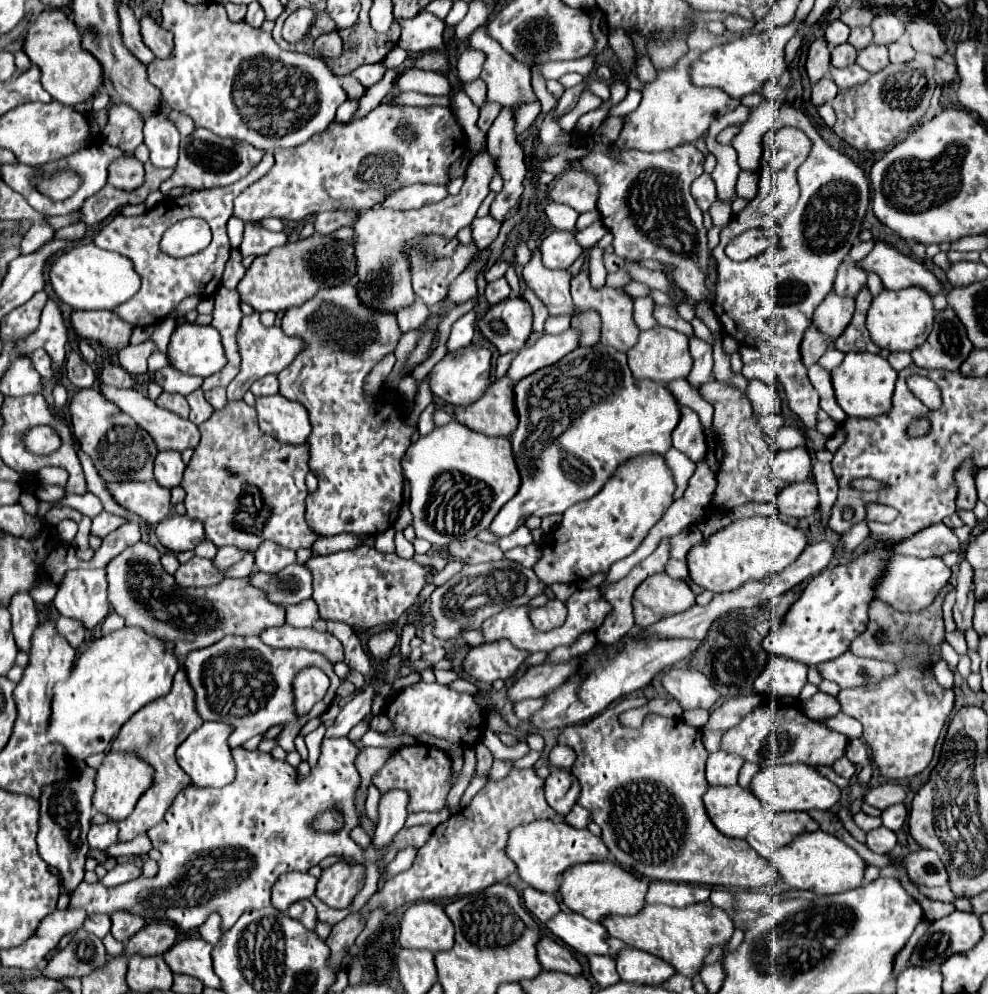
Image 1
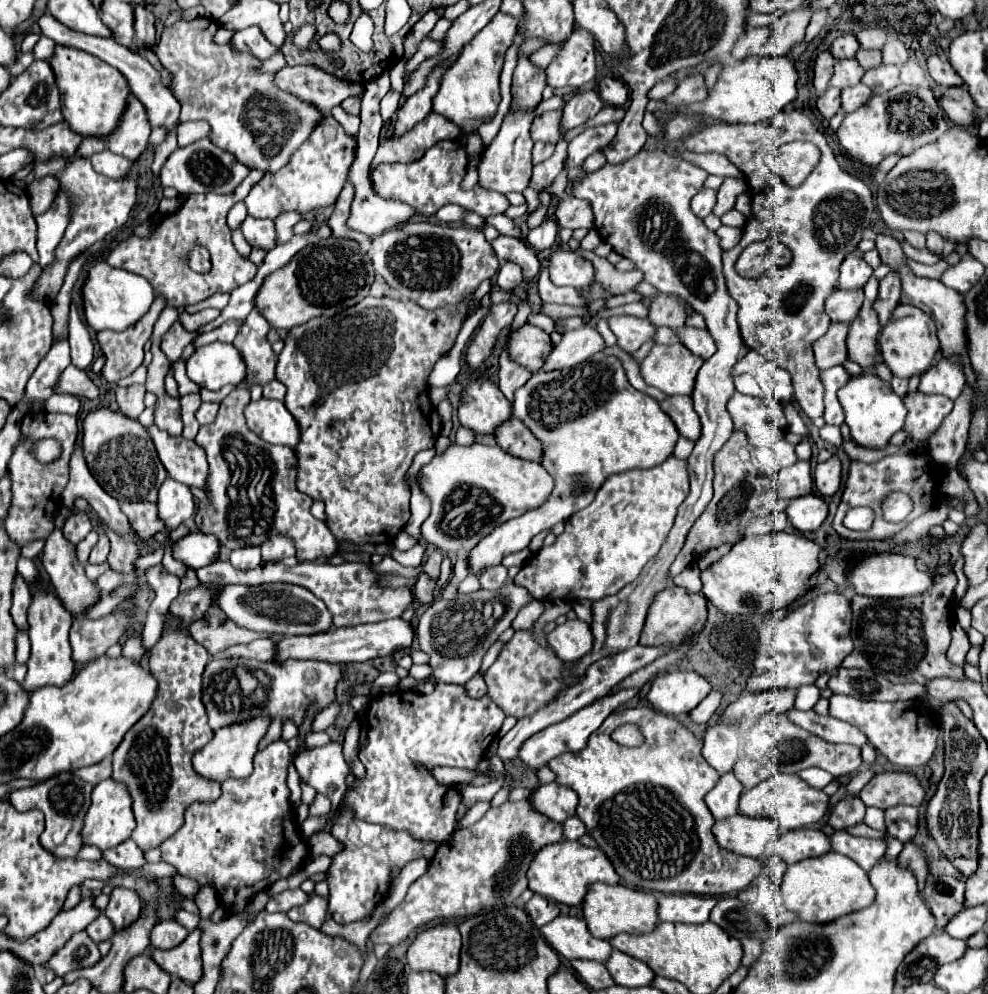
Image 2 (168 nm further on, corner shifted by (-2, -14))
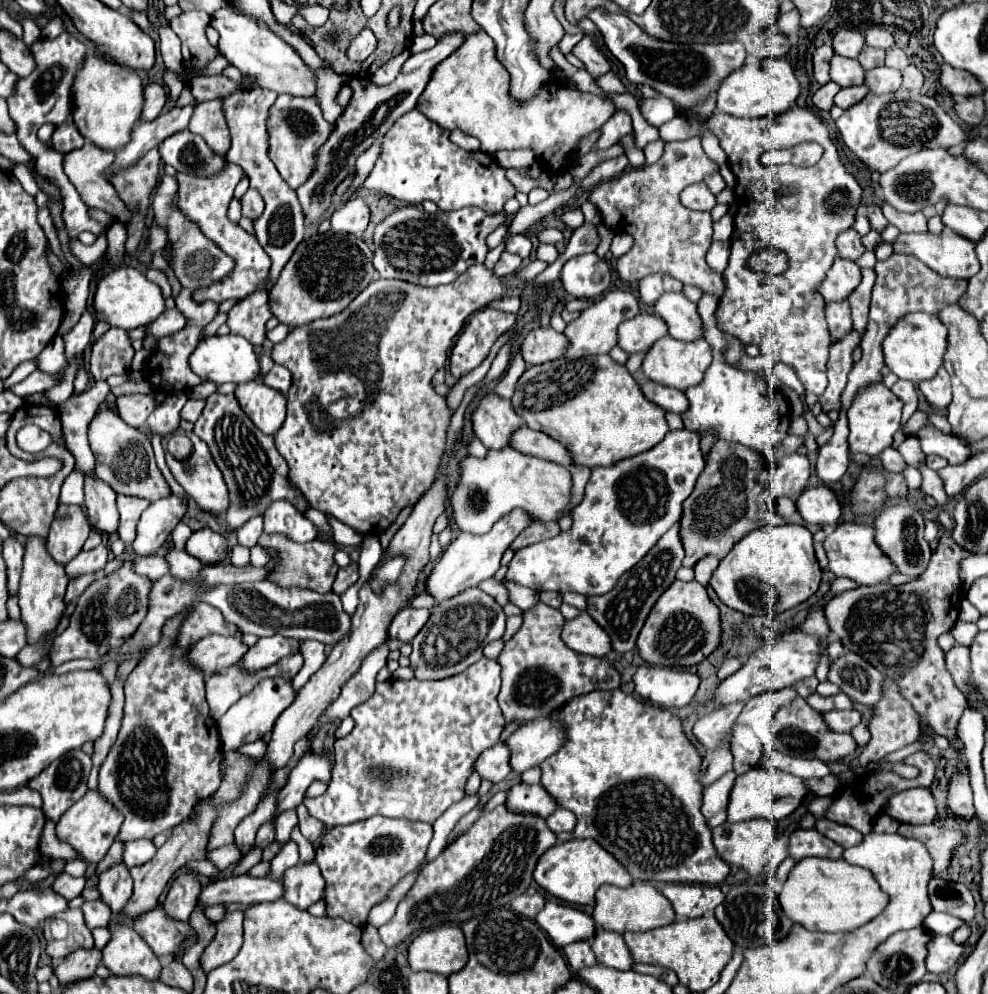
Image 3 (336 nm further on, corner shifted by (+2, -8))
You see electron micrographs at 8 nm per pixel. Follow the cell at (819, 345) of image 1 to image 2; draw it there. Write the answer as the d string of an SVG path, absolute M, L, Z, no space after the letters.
M832 324L830 330L820 340L816 340L814 356L816 356L816 366L820 370L842 364L848 358L846 356L846 334L848 334L846 324Z

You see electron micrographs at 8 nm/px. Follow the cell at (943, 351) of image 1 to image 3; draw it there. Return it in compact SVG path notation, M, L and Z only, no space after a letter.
M944 368L938 370L938 374L930 380L924 380L918 384L920 392L926 396L926 400L934 406L934 408L948 408L948 404L952 402L952 386L950 386L950 376Z

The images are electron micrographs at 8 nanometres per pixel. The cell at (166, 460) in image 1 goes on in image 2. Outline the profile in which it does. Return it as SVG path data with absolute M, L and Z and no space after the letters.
M166 478L158 492L158 516L166 530L178 528L182 522L192 518L196 512L196 502L188 486Z

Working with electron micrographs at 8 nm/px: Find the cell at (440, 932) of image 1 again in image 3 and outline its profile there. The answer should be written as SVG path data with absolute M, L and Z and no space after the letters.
M442 924L422 932L408 946L408 962L414 972L426 970L450 976L466 964L468 952L460 926Z

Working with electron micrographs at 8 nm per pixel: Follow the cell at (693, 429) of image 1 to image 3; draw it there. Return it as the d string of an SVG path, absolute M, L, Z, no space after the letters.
M644 380L640 388L642 388L642 394L650 402L656 402L666 412L684 414L690 408L686 394L682 390L674 390L674 388L668 388L668 386L662 386L662 384L656 384L656 382L648 382L648 380Z

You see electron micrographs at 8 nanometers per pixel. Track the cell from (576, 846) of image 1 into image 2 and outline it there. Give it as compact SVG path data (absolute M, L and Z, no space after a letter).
M564 840L544 846L536 854L528 870L528 886L534 894L540 894L552 902L560 902L566 906L580 906L588 892L588 886L594 882L618 884L620 876L614 872L614 866L600 848L586 848L580 842Z

